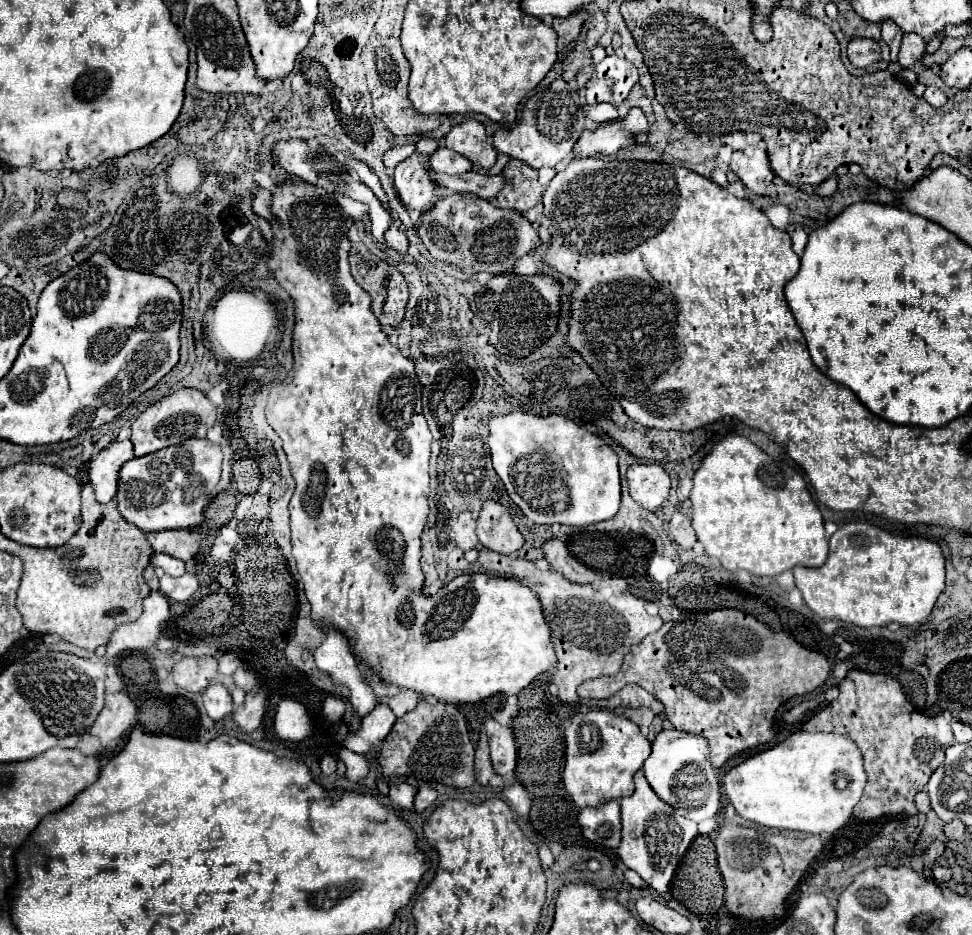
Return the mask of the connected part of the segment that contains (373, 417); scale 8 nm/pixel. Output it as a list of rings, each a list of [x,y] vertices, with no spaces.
[[[290,184],[290,186],[280,186],[278,188],[278,192],[274,194],[274,202],[272,202],[272,212],[274,212],[274,216],[282,222],[282,226],[272,226],[272,230],[274,230],[274,238],[278,240],[278,242],[272,242],[270,246],[272,246],[272,258],[270,258],[270,270],[276,274],[276,280],[278,280],[278,284],[284,288],[284,290],[288,290],[288,294],[294,298],[294,302],[296,302],[296,328],[294,328],[294,342],[292,342],[292,352],[294,352],[294,376],[292,376],[292,382],[278,394],[278,398],[274,400],[274,404],[268,408],[268,412],[266,412],[266,418],[268,418],[268,424],[276,430],[276,434],[282,438],[282,442],[284,442],[284,452],[286,452],[286,456],[288,456],[288,462],[290,462],[290,468],[292,468],[292,476],[294,476],[294,480],[296,480],[296,492],[294,492],[294,496],[292,496],[292,500],[290,500],[290,524],[292,524],[292,554],[294,554],[294,558],[296,558],[296,564],[298,564],[298,572],[300,572],[300,576],[302,576],[302,580],[304,580],[304,592],[306,592],[306,598],[308,598],[308,602],[312,604],[312,620],[316,622],[316,624],[320,624],[320,626],[326,626],[326,628],[332,628],[332,630],[338,630],[338,632],[342,632],[346,638],[348,638],[348,642],[350,642],[350,646],[352,646],[352,650],[354,650],[354,654],[360,658],[360,662],[362,664],[366,664],[370,670],[374,670],[378,676],[380,676],[380,680],[384,682],[384,684],[392,684],[392,686],[398,686],[398,688],[408,688],[408,690],[414,690],[414,692],[422,692],[422,696],[426,698],[426,696],[432,696],[432,698],[436,698],[436,700],[440,700],[440,702],[446,702],[446,704],[474,704],[478,703],[480,701],[483,701],[484,698],[488,698],[488,696],[494,696],[494,694],[498,694],[498,692],[504,692],[504,694],[518,694],[522,688],[526,688],[540,672],[546,672],[546,670],[550,670],[554,664],[556,664],[556,654],[554,654],[554,648],[552,648],[552,640],[550,640],[550,628],[548,628],[548,624],[544,624],[544,614],[542,614],[542,606],[540,606],[540,600],[538,600],[538,596],[528,588],[528,586],[524,586],[524,584],[520,584],[520,582],[516,582],[516,580],[508,580],[508,578],[498,578],[498,576],[490,576],[490,574],[468,574],[468,576],[456,576],[452,582],[448,582],[446,584],[446,588],[442,588],[438,594],[434,594],[434,596],[428,596],[428,594],[424,594],[422,592],[422,582],[418,580],[418,556],[422,556],[422,542],[420,542],[420,534],[424,532],[424,528],[426,528],[426,518],[428,518],[428,494],[430,494],[430,476],[428,476],[428,460],[430,460],[430,442],[432,442],[432,434],[430,434],[430,430],[428,430],[428,424],[426,424],[426,418],[424,418],[424,414],[422,414],[422,404],[420,404],[420,382],[418,382],[418,376],[416,376],[416,372],[414,372],[414,362],[410,360],[410,358],[406,358],[406,356],[402,356],[400,354],[400,350],[388,340],[388,336],[382,332],[382,328],[380,328],[380,322],[378,322],[378,318],[372,314],[372,310],[370,310],[370,296],[354,282],[354,278],[352,278],[352,274],[350,274],[350,266],[348,266],[348,250],[350,250],[350,242],[348,242],[348,238],[346,238],[346,230],[352,226],[352,218],[350,216],[346,216],[336,204],[332,204],[330,200],[326,200],[322,194],[318,194],[312,186],[294,186],[294,184]]]

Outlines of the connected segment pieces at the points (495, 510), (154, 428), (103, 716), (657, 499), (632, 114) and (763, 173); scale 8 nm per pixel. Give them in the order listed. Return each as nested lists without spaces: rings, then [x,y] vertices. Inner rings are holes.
[[[484,500],[476,534],[484,548],[500,554],[516,554],[526,542],[508,508],[496,500]]]
[[[180,388],[178,392],[158,400],[146,412],[142,412],[132,424],[132,444],[134,456],[146,456],[156,450],[176,446],[188,438],[206,438],[208,428],[216,422],[216,406],[208,400],[208,396],[196,388]]]
[[[106,694],[106,706],[90,728],[92,736],[98,736],[102,744],[122,738],[128,730],[136,726],[136,704],[128,698],[128,694]]]
[[[630,466],[626,472],[630,496],[648,510],[658,510],[670,492],[670,478],[662,466]]]
[[[630,108],[624,118],[602,122],[596,130],[584,130],[574,146],[574,158],[608,158],[618,150],[628,148],[628,140],[636,138],[638,134],[650,134],[652,130],[654,122],[650,122],[642,110]]]
[[[748,146],[732,154],[730,168],[744,182],[744,186],[754,194],[764,194],[768,186],[774,182],[776,174],[770,168],[768,152],[762,146]]]

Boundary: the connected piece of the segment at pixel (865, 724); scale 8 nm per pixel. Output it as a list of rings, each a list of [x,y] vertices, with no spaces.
[[[850,670],[838,684],[838,690],[838,698],[804,722],[802,730],[848,736],[862,752],[868,786],[852,816],[862,822],[876,820],[880,816],[916,816],[916,792],[928,784],[930,774],[944,762],[944,750],[954,744],[950,730],[952,716],[948,712],[934,718],[920,714],[904,694],[900,682],[886,674]]]

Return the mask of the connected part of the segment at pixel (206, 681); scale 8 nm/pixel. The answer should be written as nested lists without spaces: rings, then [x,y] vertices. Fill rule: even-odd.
[[[186,656],[180,662],[176,662],[172,674],[174,682],[180,688],[188,692],[200,692],[212,684],[212,680],[218,674],[218,668],[212,656]]]

